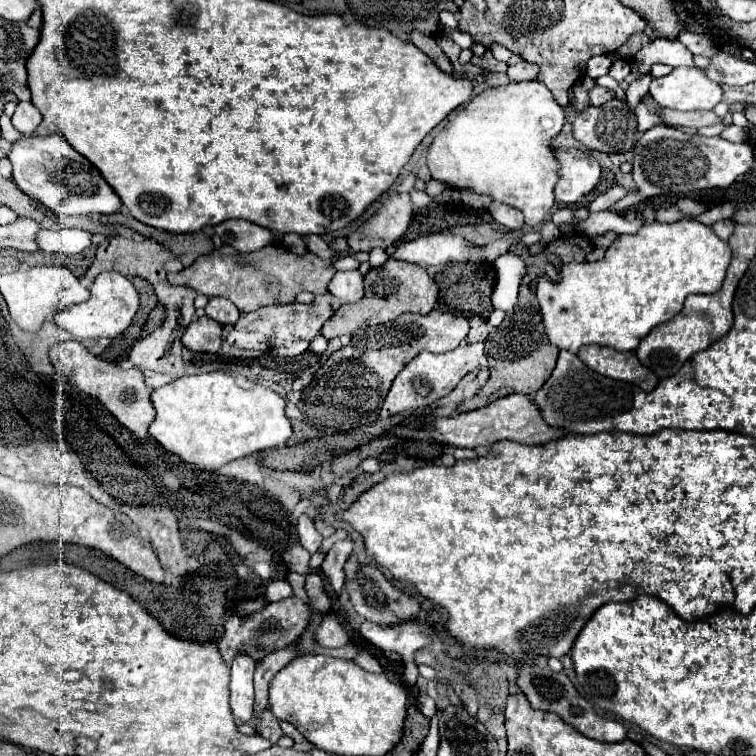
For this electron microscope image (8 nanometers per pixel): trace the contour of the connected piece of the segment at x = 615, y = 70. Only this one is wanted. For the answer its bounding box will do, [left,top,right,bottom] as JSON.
[609,60,631,81]

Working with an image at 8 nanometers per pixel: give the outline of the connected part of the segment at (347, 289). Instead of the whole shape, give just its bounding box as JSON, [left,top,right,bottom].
[327,271,363,303]

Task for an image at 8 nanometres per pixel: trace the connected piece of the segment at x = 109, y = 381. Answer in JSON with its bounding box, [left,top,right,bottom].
[51,341,155,439]

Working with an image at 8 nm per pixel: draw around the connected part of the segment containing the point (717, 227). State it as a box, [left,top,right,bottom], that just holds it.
[711,219,735,239]

